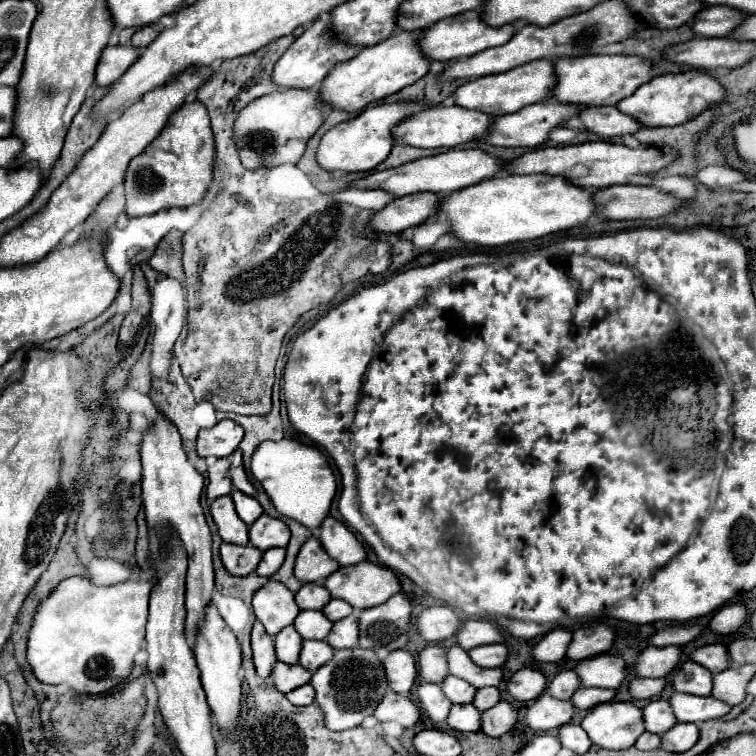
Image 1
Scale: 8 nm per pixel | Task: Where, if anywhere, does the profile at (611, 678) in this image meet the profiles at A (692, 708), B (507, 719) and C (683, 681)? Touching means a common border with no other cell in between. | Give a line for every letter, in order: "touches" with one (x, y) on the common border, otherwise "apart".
A: apart
B: apart
C: apart

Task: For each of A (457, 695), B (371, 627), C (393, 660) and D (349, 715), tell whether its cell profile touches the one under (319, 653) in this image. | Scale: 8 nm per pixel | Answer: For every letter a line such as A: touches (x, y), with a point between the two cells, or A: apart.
A: apart
B: apart
C: apart
D: touches (326, 662)

